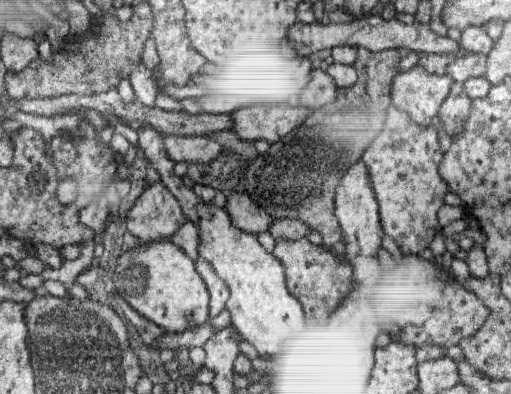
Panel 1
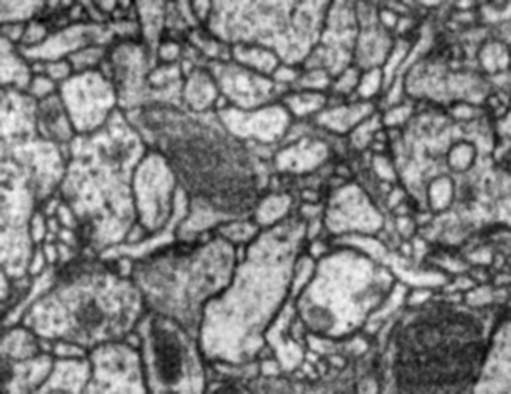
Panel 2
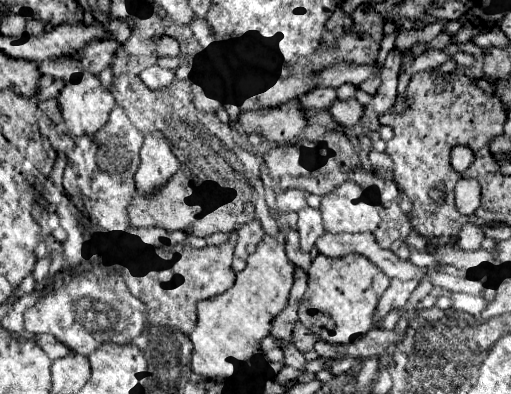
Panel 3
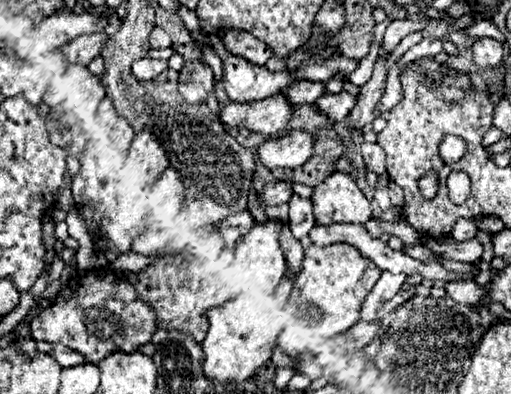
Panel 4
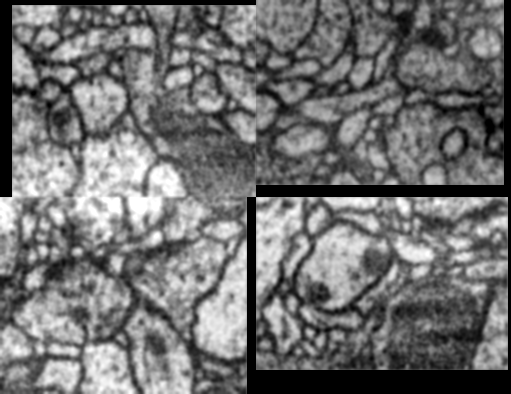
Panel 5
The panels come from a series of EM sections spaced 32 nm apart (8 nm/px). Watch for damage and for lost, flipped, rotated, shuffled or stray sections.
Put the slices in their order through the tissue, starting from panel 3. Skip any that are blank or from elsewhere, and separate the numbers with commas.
3, 4, 2, 5, 1

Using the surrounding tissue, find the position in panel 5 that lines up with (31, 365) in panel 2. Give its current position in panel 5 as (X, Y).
(22, 364)

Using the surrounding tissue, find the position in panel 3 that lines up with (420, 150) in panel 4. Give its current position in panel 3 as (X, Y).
(429, 159)

